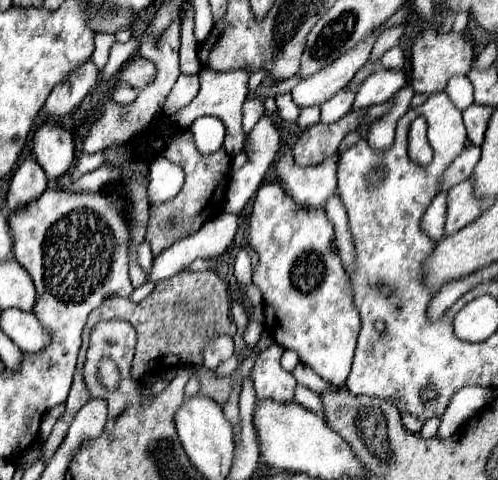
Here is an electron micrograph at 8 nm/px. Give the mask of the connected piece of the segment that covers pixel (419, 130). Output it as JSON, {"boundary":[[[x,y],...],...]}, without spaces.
{"boundary":[[[416,118],[410,128],[410,158],[418,164],[428,164],[432,160],[432,148],[426,138],[426,122]]]}

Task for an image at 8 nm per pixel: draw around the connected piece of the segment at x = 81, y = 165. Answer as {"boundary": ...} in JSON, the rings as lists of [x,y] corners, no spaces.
{"boundary":[[[100,150],[96,154],[82,154],[80,160],[76,162],[76,174],[86,174],[96,168],[100,168],[106,162],[106,152]]]}

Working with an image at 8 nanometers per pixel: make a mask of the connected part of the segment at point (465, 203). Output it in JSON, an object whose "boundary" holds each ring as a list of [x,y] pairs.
{"boundary":[[[464,180],[448,190],[448,212],[444,224],[444,236],[458,232],[466,224],[474,222],[482,212],[482,202],[474,200],[472,182]]]}

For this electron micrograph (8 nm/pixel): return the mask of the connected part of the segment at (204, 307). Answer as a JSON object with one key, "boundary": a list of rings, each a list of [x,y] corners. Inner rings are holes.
{"boundary":[[[184,270],[178,276],[172,276],[170,280],[162,280],[148,298],[142,300],[142,306],[174,306],[172,314],[154,314],[154,308],[138,308],[138,304],[126,302],[126,298],[106,298],[90,316],[88,316],[88,324],[82,332],[82,348],[78,354],[78,366],[76,366],[76,374],[74,374],[74,382],[70,388],[70,394],[66,398],[66,412],[58,418],[58,422],[54,424],[52,434],[48,436],[48,440],[44,442],[44,462],[48,464],[48,460],[54,456],[56,448],[62,444],[62,440],[66,438],[66,432],[72,424],[72,418],[76,416],[76,412],[80,410],[78,404],[86,404],[84,396],[78,396],[78,388],[84,388],[84,354],[86,354],[86,346],[88,346],[88,338],[92,328],[100,322],[100,320],[126,320],[134,326],[136,330],[136,352],[134,352],[134,360],[132,360],[132,380],[140,380],[142,376],[150,374],[148,370],[152,368],[168,368],[168,366],[178,366],[178,364],[202,364],[202,348],[206,346],[206,340],[210,340],[210,336],[220,336],[220,334],[228,334],[234,336],[236,334],[236,324],[230,318],[230,300],[228,300],[228,292],[226,292],[226,284],[218,278],[218,274],[212,270],[206,272],[190,272]],[[192,308],[200,308],[198,314],[192,312]]]}

